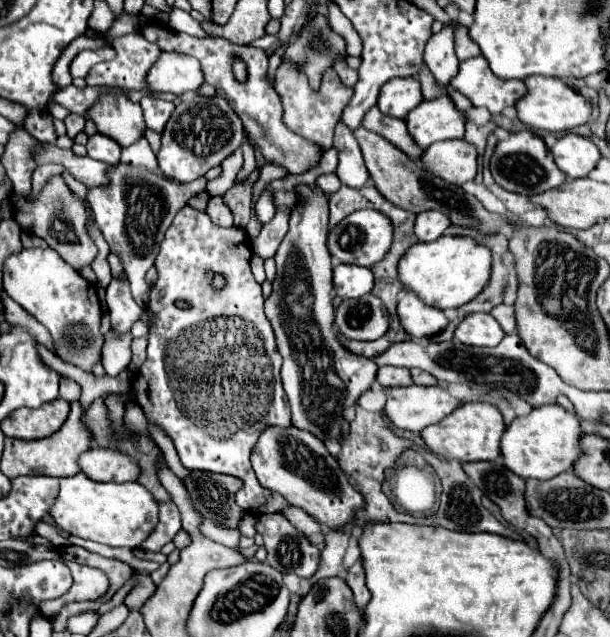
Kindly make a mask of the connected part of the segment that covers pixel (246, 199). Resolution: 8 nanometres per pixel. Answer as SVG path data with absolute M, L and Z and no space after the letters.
M255 151L255 161L257 161L257 169L251 173L251 177L247 179L247 183L229 189L223 199L227 203L229 209L233 209L235 213L235 225L237 227L247 227L249 219L251 219L251 195L253 195L253 185L259 179L259 169L261 165L267 165L267 161L263 159L263 155L259 155L259 151Z

